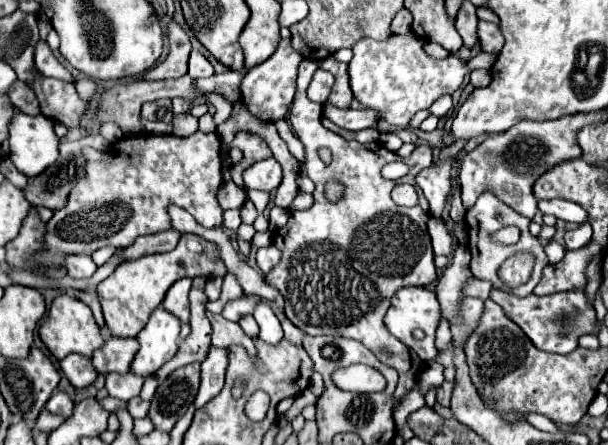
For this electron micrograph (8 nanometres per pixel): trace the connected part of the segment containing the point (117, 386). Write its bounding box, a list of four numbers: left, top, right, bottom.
[105,372,143,400]

